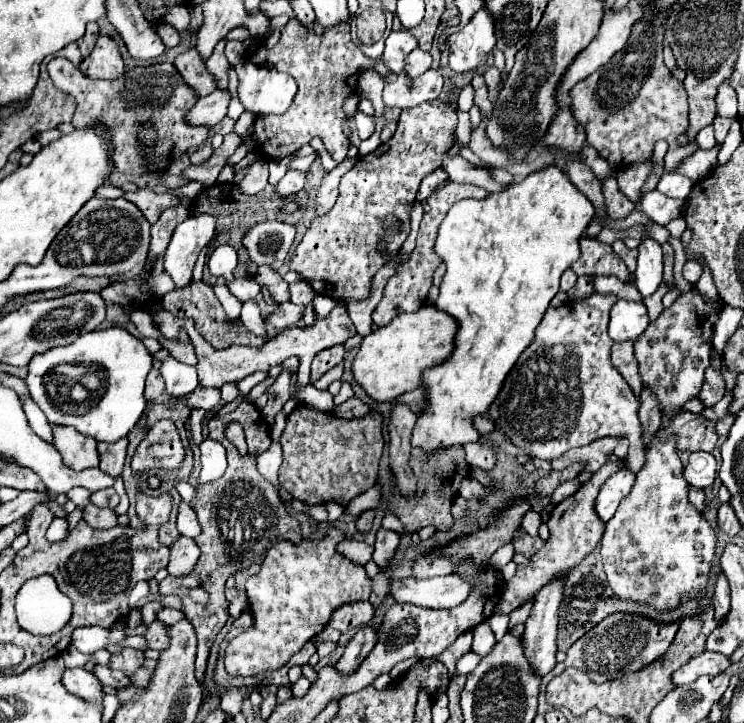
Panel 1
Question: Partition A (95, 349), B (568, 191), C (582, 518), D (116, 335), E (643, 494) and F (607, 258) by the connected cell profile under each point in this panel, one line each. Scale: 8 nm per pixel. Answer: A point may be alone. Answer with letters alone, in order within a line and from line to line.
A D
B
C
E
F

